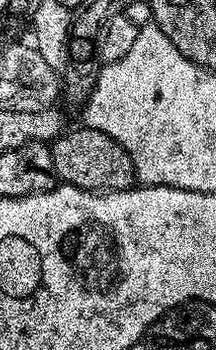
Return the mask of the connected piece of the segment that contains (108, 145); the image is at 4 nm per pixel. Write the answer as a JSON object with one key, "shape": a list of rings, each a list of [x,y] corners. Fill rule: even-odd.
{"shape":[[[83,125],[77,131],[65,130],[60,138],[51,144],[54,169],[60,183],[69,183],[87,191],[124,191],[137,182],[136,170],[122,145],[114,137],[106,137],[98,129]]]}

